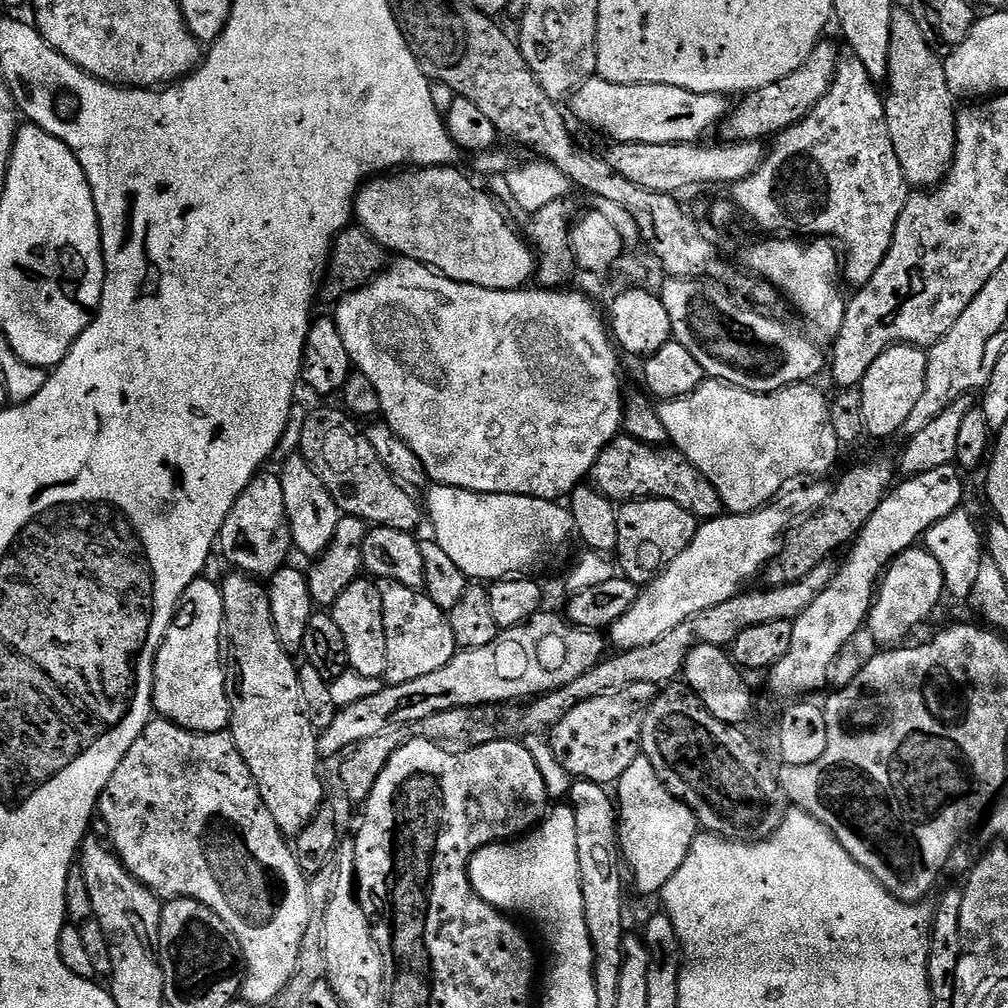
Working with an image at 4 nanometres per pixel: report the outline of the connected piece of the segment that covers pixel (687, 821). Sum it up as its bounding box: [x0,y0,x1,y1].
[614,754,698,896]

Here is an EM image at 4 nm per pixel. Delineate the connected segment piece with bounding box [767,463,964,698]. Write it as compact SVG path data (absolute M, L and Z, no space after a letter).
M955 463L946 466L938 466L938 470L926 470L917 476L909 476L901 479L885 496L884 501L870 514L870 522L862 526L859 536L852 541L847 549L848 557L837 567L834 578L806 610L792 621L793 636L790 638L790 650L786 650L782 662L778 662L767 673L768 684L772 687L772 692L776 696L792 696L788 698L804 698L807 692L816 692L824 683L830 680L830 673L833 671L833 665L839 658L841 652L853 643L852 635L856 631L865 627L868 611L872 609L873 599L878 591L878 581L882 573L891 564L893 558L902 554L908 548L917 547L918 542L923 538L928 530L944 518L961 511L964 500L964 480L959 476Z

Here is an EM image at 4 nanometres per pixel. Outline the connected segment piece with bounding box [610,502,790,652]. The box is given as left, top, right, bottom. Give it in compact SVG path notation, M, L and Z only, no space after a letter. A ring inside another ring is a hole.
M773 502L757 512L747 512L746 514L721 514L715 516L713 520L705 520L699 525L686 550L670 562L670 566L660 573L651 584L641 591L640 597L614 622L610 629L610 644L613 649L625 652L634 650L638 646L650 646L650 642L658 642L658 638L666 638L669 630L674 630L678 622L686 622L694 614L702 610L710 610L710 606L718 606L730 598L734 598L745 587L747 580L752 580L761 575L771 564L772 560L780 551L781 537L789 527L788 512L780 505L780 502Z

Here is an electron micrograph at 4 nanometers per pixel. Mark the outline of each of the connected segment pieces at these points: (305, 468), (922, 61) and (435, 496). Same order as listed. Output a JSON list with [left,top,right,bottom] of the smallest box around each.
[[278,454,342,558],[884,7,957,190],[426,484,573,582]]

